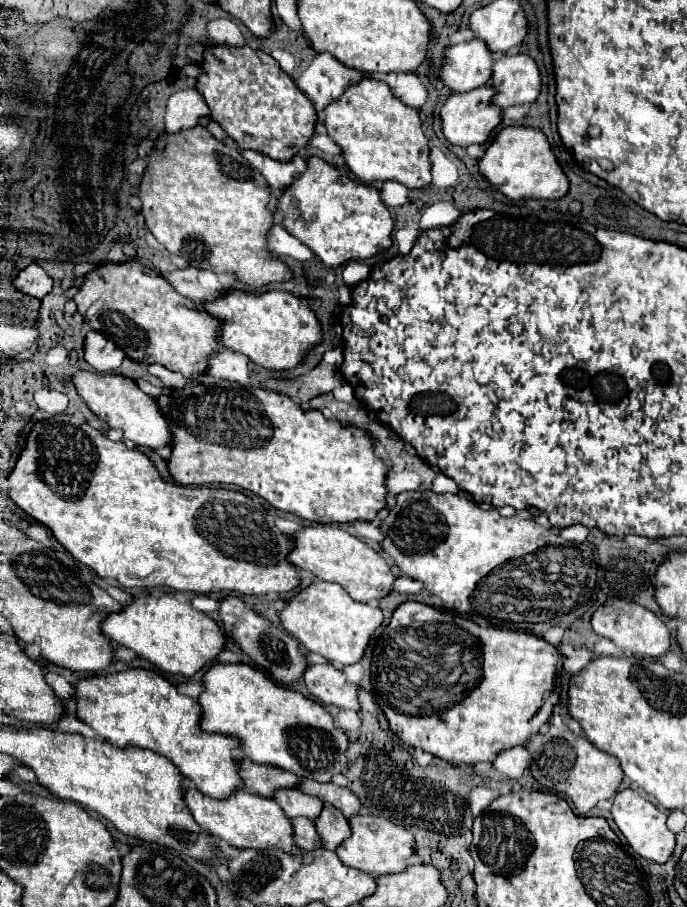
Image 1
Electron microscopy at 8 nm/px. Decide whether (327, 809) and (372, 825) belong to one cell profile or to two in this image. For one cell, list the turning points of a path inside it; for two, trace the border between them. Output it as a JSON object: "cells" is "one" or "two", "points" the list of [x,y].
{"cells":"two","points":[[335,851],[336,848],[338,848],[338,846],[342,844],[344,840],[346,840],[346,838],[350,837],[351,830],[348,819]]}

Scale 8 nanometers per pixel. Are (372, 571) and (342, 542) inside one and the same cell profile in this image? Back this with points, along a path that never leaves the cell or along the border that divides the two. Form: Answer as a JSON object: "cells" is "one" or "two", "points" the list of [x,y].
{"cells":"one","points":[[355,559]]}

